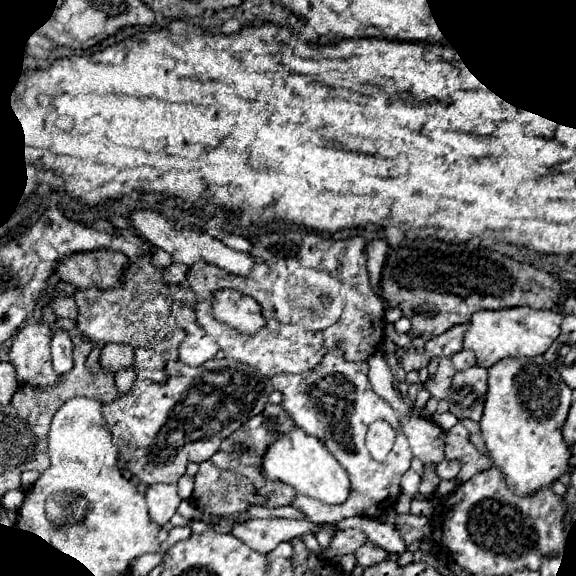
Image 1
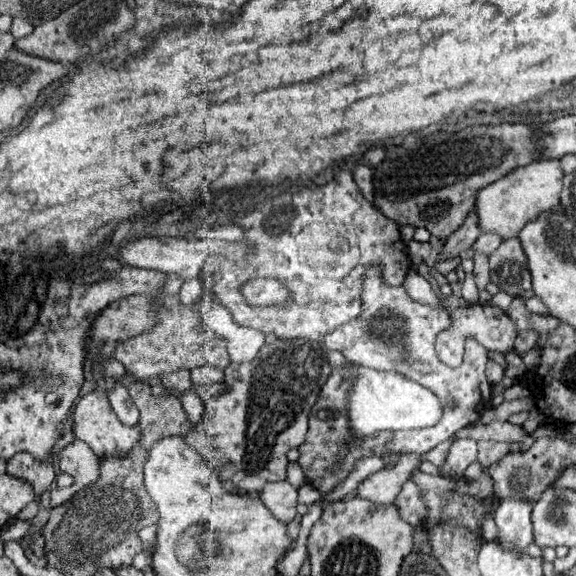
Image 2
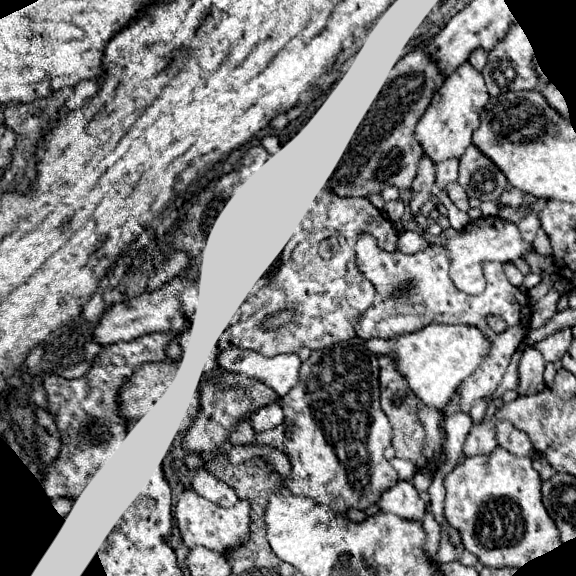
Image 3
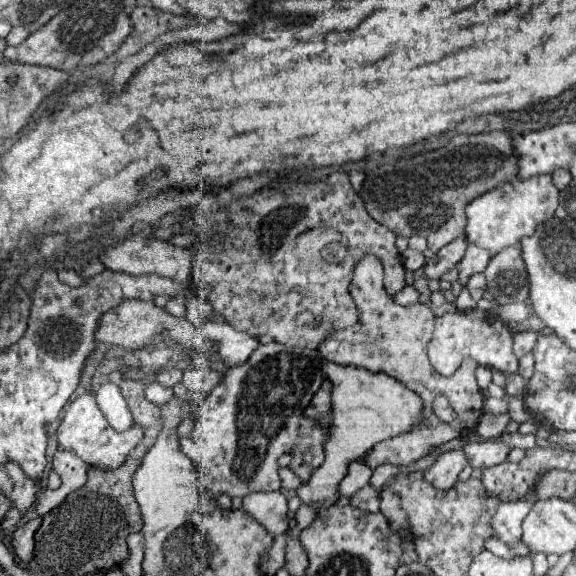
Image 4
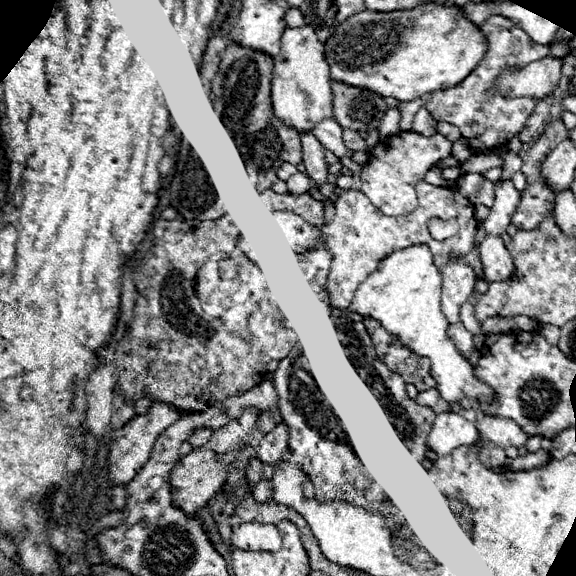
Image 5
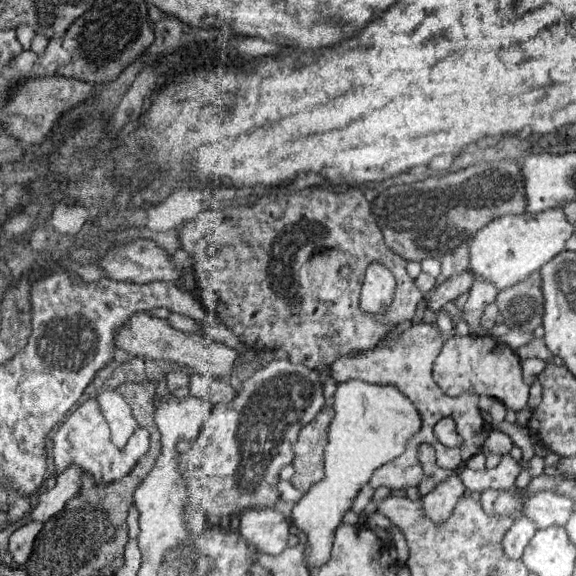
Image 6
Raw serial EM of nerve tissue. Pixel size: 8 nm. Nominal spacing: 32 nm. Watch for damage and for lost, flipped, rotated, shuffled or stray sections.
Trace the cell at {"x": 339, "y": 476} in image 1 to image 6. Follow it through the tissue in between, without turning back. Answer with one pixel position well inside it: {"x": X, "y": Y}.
{"x": 373, "y": 424}

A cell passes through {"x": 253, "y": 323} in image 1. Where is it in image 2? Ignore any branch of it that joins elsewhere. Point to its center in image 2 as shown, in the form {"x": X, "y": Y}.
{"x": 260, "y": 293}

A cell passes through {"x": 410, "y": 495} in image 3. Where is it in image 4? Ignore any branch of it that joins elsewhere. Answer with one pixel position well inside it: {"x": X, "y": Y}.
{"x": 270, "y": 509}

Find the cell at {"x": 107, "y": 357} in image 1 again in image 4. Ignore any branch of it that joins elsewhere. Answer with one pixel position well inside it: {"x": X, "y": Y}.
{"x": 169, "y": 378}

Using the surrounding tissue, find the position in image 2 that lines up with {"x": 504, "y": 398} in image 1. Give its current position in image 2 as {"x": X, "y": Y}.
{"x": 544, "y": 256}

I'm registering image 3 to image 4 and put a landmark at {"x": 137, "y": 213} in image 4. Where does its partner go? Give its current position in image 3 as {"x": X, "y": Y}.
{"x": 100, "y": 285}

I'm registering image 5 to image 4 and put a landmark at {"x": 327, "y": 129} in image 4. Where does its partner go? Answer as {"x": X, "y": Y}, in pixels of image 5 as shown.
{"x": 111, "y": 218}

